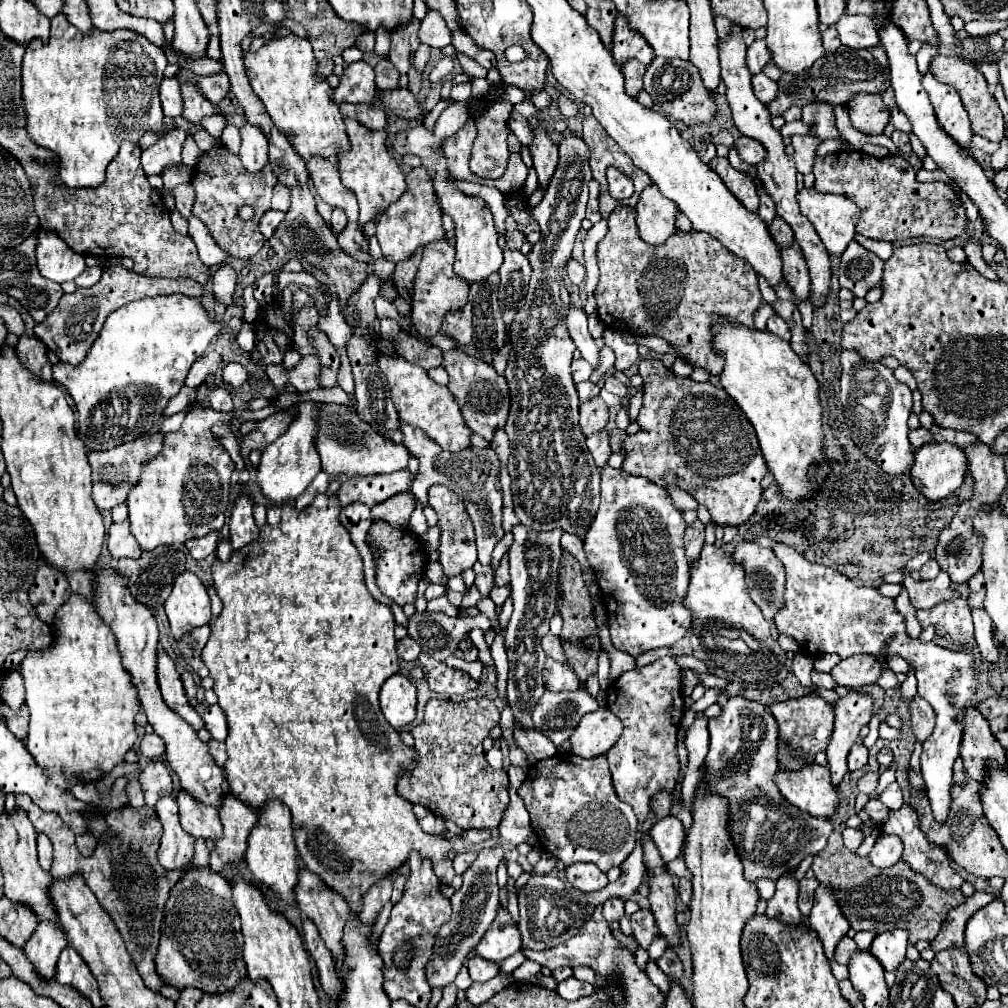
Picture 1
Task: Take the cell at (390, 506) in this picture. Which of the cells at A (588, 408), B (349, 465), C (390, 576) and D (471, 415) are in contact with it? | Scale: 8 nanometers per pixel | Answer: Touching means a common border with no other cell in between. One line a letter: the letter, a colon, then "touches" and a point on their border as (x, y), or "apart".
A: apart
B: apart
C: touches (389, 523)
D: apart

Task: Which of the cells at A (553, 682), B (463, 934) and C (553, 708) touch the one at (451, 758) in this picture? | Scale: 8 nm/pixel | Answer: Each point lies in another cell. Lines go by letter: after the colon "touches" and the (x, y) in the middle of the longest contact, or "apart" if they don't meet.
A: apart
B: apart
C: apart

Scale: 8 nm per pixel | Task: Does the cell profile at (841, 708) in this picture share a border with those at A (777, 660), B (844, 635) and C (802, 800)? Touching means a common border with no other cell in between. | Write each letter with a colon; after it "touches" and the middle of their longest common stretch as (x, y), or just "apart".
A: apart
B: apart
C: touches (829, 778)

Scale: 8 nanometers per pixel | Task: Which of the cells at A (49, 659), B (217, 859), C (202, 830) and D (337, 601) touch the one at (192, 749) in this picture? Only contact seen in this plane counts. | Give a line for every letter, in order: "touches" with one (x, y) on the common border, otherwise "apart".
A: touches (118, 650)
B: touches (221, 797)
C: touches (197, 799)
D: touches (225, 777)

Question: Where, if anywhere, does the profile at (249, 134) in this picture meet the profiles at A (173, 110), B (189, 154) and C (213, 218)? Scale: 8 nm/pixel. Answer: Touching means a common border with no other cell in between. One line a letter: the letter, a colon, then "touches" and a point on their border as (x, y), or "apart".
A: apart
B: apart
C: touches (246, 168)

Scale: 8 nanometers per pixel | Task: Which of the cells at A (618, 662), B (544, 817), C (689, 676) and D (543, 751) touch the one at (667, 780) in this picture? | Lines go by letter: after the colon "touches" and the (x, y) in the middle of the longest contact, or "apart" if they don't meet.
A: touches (623, 673)
B: touches (616, 791)
C: touches (680, 683)
D: apart

